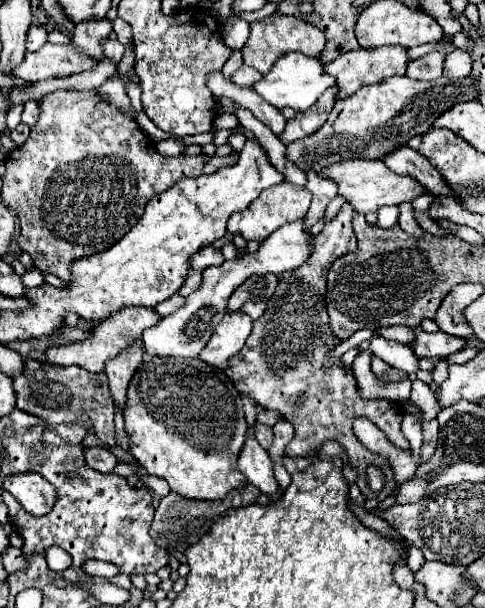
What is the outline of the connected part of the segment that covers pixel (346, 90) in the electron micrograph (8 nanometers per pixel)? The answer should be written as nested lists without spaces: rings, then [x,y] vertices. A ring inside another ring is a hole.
[[[391,47],[391,49],[353,49],[347,51],[343,57],[337,57],[331,63],[323,63],[325,73],[335,77],[335,85],[339,87],[337,99],[343,97],[351,97],[357,89],[361,89],[363,85],[373,85],[373,83],[381,83],[387,77],[393,75],[405,75],[407,71],[407,49],[399,49],[399,47]]]

